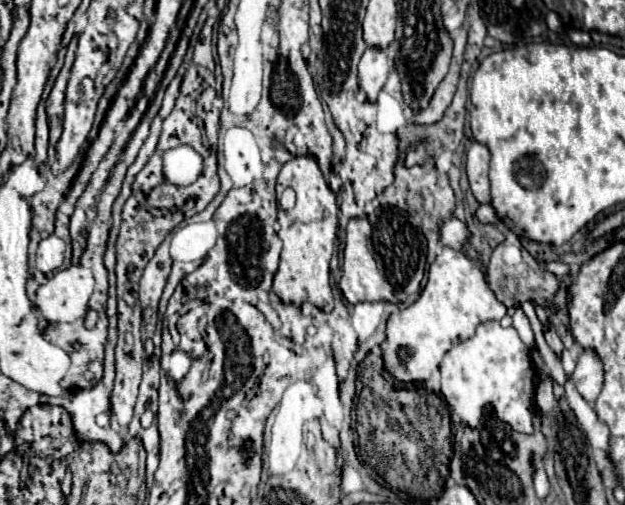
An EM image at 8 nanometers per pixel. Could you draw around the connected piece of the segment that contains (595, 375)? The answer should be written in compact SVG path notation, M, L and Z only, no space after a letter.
M584 350L572 374L576 390L586 402L594 402L602 390L602 362L592 350Z

